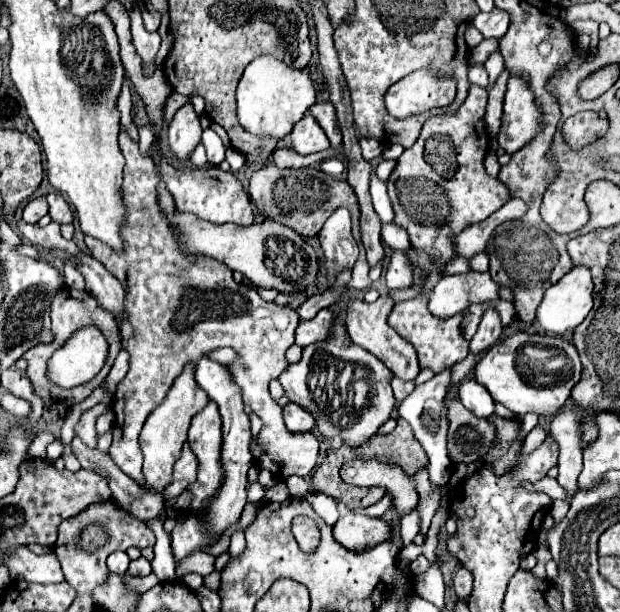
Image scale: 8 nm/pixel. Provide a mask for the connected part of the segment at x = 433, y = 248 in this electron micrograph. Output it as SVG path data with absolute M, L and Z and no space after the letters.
M472 86L468 98L454 114L430 116L412 148L406 148L396 162L390 178L386 180L388 196L396 214L396 224L406 228L412 250L408 256L430 270L430 282L426 290L442 278L440 264L456 256L450 250L450 234L486 220L490 214L500 210L510 196L508 190L498 182L498 178L488 178L484 170L484 156L488 148L488 138L484 134L484 114L486 114L488 92L480 86Z

